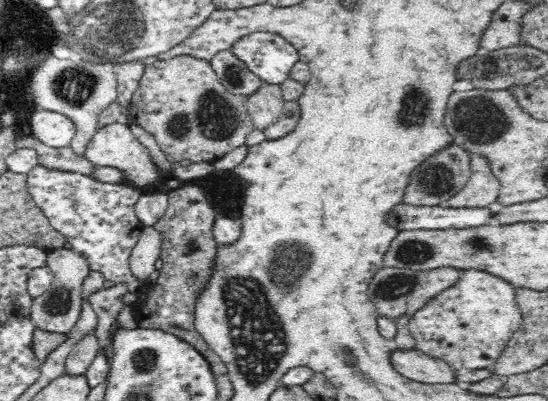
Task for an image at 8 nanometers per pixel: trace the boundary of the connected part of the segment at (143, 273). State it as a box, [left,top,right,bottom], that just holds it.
[130,226,161,282]

